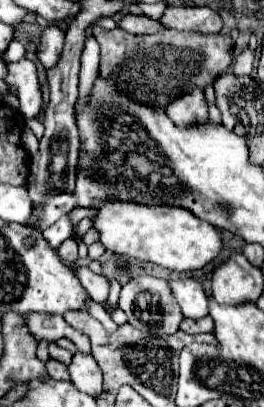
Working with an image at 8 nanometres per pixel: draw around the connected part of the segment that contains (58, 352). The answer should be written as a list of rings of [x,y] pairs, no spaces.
[[[50,342],[50,344],[48,344],[48,352],[50,352],[52,358],[56,358],[56,360],[60,360],[60,362],[64,362],[64,364],[70,364],[70,360],[72,360],[72,352],[68,352],[66,348],[58,346],[56,342]]]

